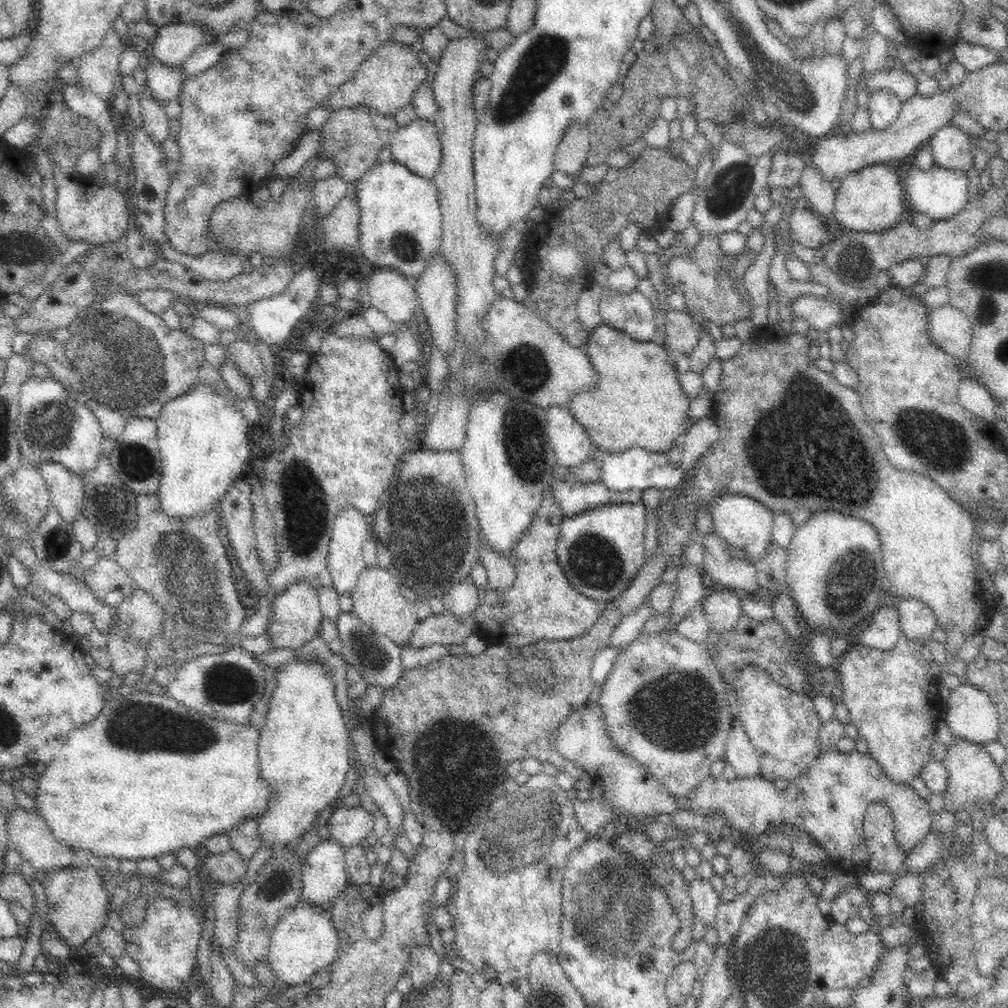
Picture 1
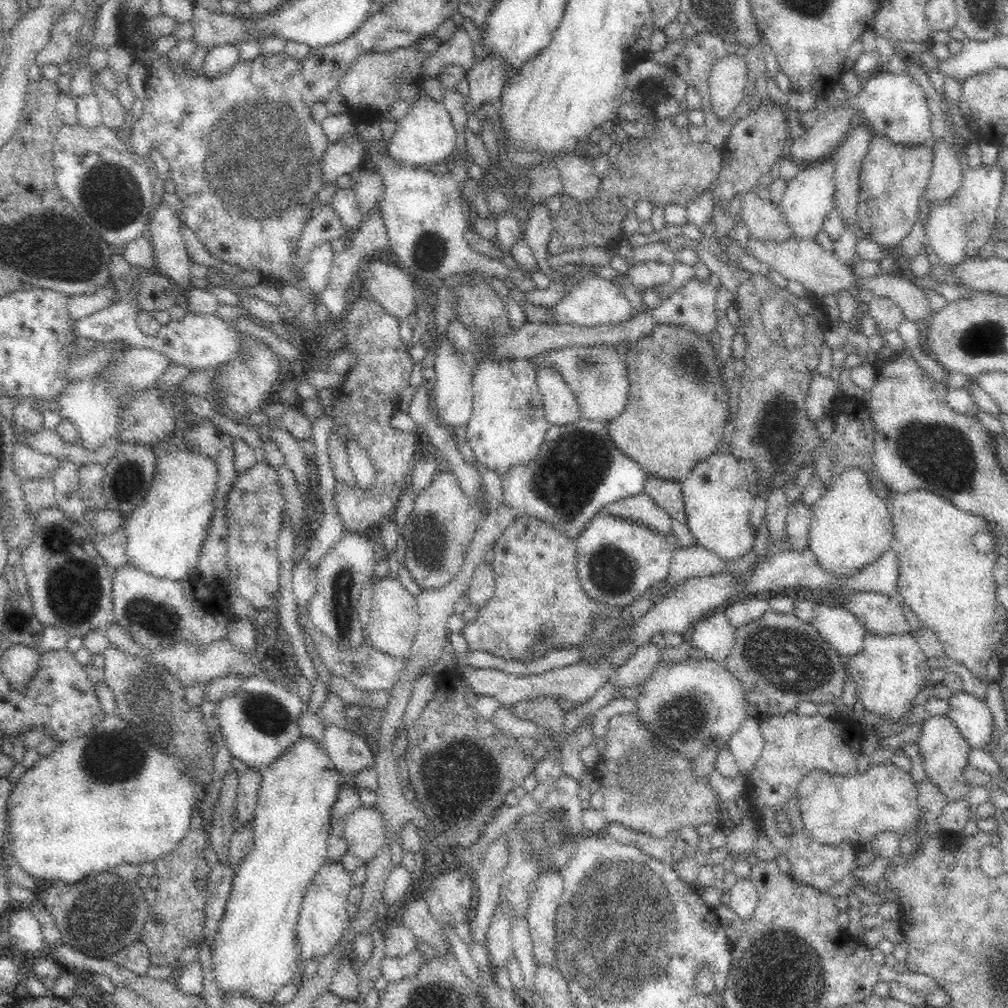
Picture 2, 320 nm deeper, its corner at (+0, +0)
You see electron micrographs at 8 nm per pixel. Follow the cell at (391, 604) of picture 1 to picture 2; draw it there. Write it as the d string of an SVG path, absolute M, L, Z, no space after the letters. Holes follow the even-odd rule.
M388 576L373 581L371 623L368 638L372 648L399 659L409 658L412 645L420 632L419 612L416 599L398 577Z

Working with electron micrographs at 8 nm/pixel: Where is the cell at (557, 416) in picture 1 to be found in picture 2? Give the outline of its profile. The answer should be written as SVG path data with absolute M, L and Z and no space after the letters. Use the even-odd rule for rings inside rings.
M550 363L541 365L536 369L535 380L548 423L564 426L564 424L574 424L582 418L573 392L554 365Z

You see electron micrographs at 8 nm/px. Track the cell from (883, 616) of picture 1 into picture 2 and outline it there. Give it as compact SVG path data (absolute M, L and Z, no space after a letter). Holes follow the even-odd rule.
M816 604L810 624L844 661L862 650L864 636L868 634L854 614L846 611L844 607L830 604Z

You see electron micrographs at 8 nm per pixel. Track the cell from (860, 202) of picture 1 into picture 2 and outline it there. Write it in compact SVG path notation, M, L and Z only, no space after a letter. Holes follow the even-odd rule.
M873 133L864 154L859 174L859 201L857 217L862 239L870 239L891 250L898 249L901 242L918 220L919 202L934 168L934 140L924 144L904 146L894 144L883 134Z

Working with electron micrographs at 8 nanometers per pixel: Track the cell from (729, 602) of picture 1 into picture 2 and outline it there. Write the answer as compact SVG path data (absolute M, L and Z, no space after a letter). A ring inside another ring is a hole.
M714 612L702 618L694 625L694 632L690 636L692 652L700 658L706 658L722 663L726 660L735 643L735 630L732 630L727 621L725 612Z

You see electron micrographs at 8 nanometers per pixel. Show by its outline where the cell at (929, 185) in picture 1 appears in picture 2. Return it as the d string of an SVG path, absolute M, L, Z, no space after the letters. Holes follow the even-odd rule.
M1000 161L988 167L968 170L963 183L951 203L930 206L925 224L926 242L934 249L937 258L952 267L970 258L980 258L980 249L988 242L997 222L996 211L1005 187L1005 174Z

